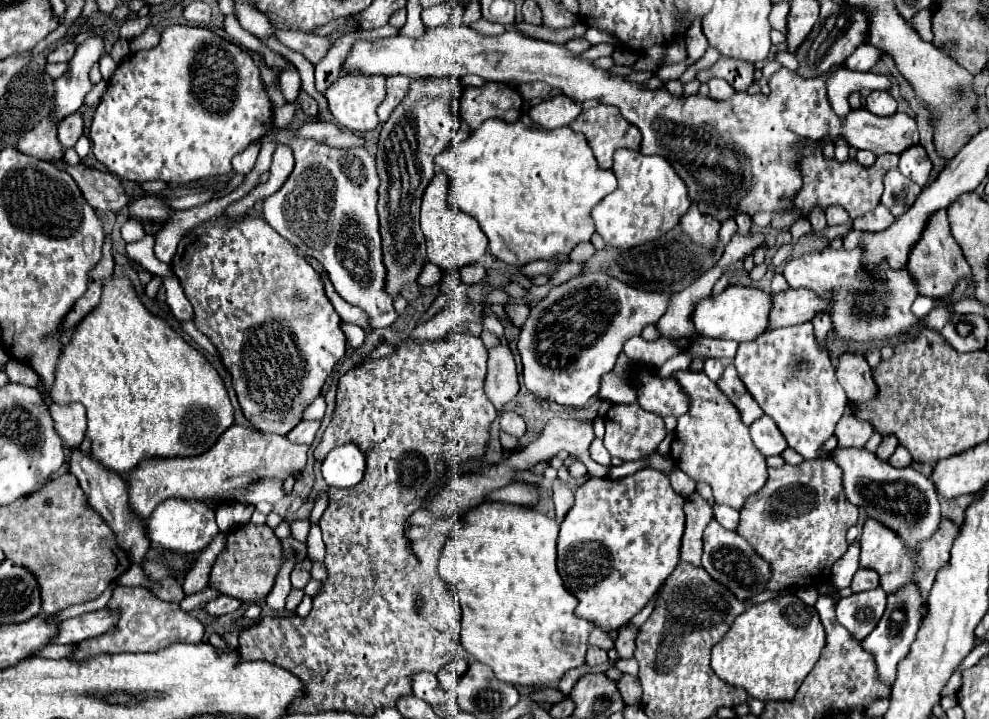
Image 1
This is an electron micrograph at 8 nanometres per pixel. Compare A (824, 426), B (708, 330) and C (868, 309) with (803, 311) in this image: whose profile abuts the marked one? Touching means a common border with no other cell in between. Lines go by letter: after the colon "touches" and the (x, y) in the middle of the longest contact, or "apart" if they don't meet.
A: touches (790, 326)
B: touches (770, 311)
C: touches (816, 293)

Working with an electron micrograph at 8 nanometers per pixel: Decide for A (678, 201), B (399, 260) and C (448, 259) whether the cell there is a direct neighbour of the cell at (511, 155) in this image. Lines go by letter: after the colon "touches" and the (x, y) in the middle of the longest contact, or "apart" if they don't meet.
A: touches (603, 198)
B: touches (438, 154)
C: touches (464, 212)

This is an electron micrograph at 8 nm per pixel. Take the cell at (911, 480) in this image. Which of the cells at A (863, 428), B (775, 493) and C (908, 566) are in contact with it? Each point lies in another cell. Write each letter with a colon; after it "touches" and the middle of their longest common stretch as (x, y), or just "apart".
A: touches (850, 447)
B: touches (842, 483)
C: touches (892, 530)

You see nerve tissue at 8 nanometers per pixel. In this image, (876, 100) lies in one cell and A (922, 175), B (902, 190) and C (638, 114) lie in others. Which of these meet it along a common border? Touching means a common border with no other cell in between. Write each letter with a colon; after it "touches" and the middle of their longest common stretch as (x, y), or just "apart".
A: apart
B: apart
C: touches (878, 114)

